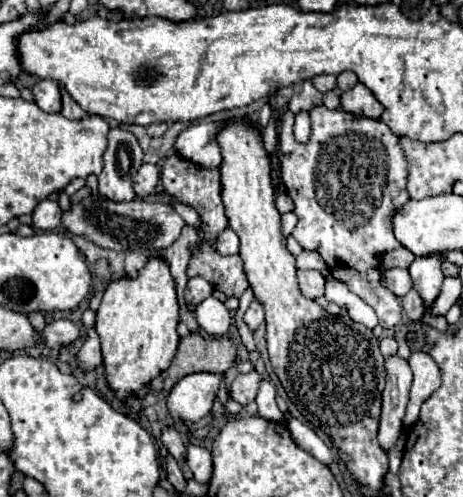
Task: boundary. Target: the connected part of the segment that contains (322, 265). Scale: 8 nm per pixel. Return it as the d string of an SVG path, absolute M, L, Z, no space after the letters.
M304 250L296 260L298 260L298 268L300 270L314 268L314 270L322 270L322 274L328 272L328 266L326 266L326 262L322 262L322 258L320 258L318 252L306 252Z

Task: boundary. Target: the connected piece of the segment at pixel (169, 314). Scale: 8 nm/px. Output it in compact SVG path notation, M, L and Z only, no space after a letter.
M150 258L136 278L120 278L108 284L96 312L96 332L102 344L104 376L118 400L136 396L170 366L178 348L178 300L168 264Z

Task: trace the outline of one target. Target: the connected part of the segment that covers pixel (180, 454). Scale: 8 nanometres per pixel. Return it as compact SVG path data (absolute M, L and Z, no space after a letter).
M164 428L164 432L162 432L162 444L164 444L164 446L170 450L170 454L176 458L180 470L184 472L184 478L186 478L186 480L192 480L192 470L190 470L188 464L186 464L186 446L184 446L180 434L178 434L174 428Z

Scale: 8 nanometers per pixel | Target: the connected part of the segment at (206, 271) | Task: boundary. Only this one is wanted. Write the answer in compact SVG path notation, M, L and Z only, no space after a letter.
M202 246L202 250L190 258L188 278L194 276L206 278L216 290L222 290L226 296L240 298L248 288L240 256L220 256L210 246Z

